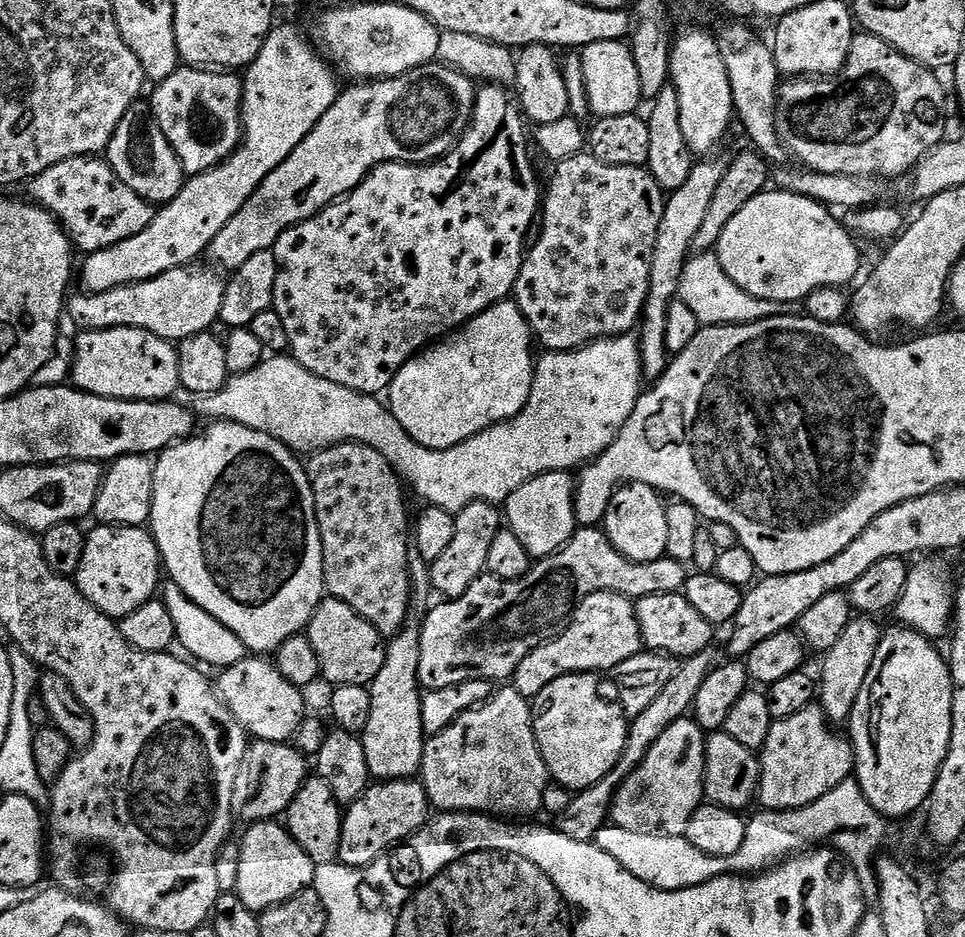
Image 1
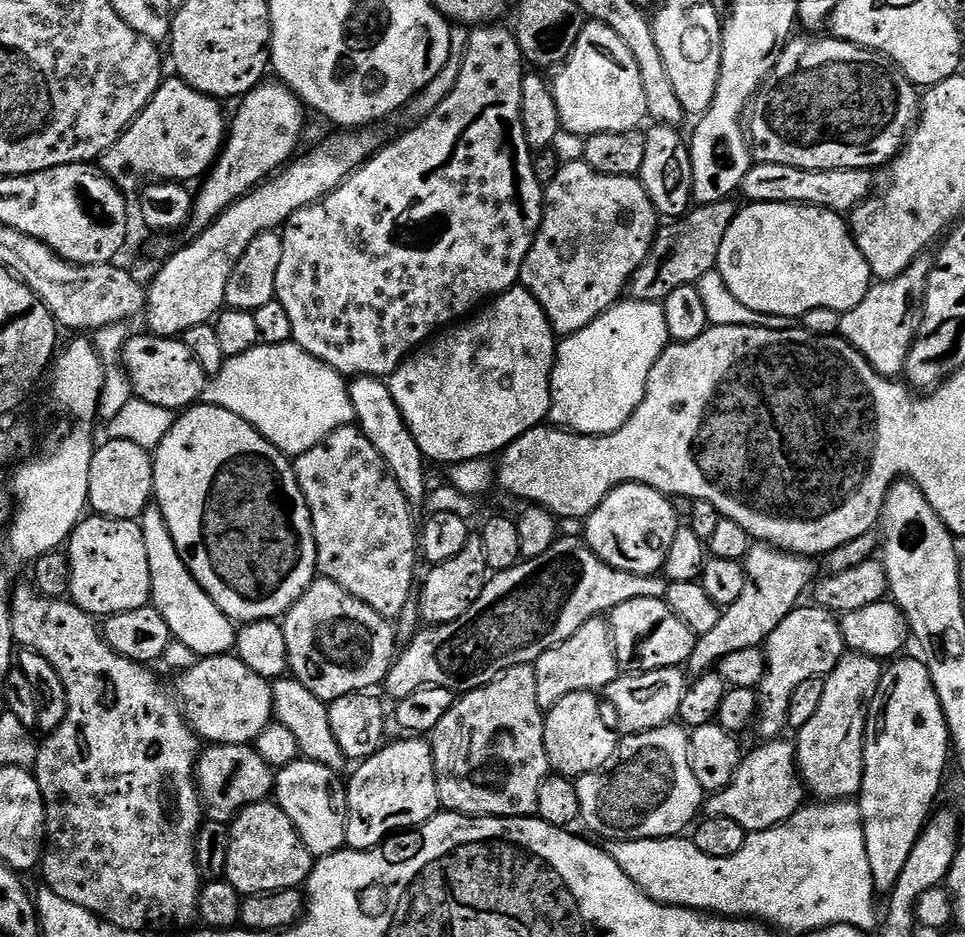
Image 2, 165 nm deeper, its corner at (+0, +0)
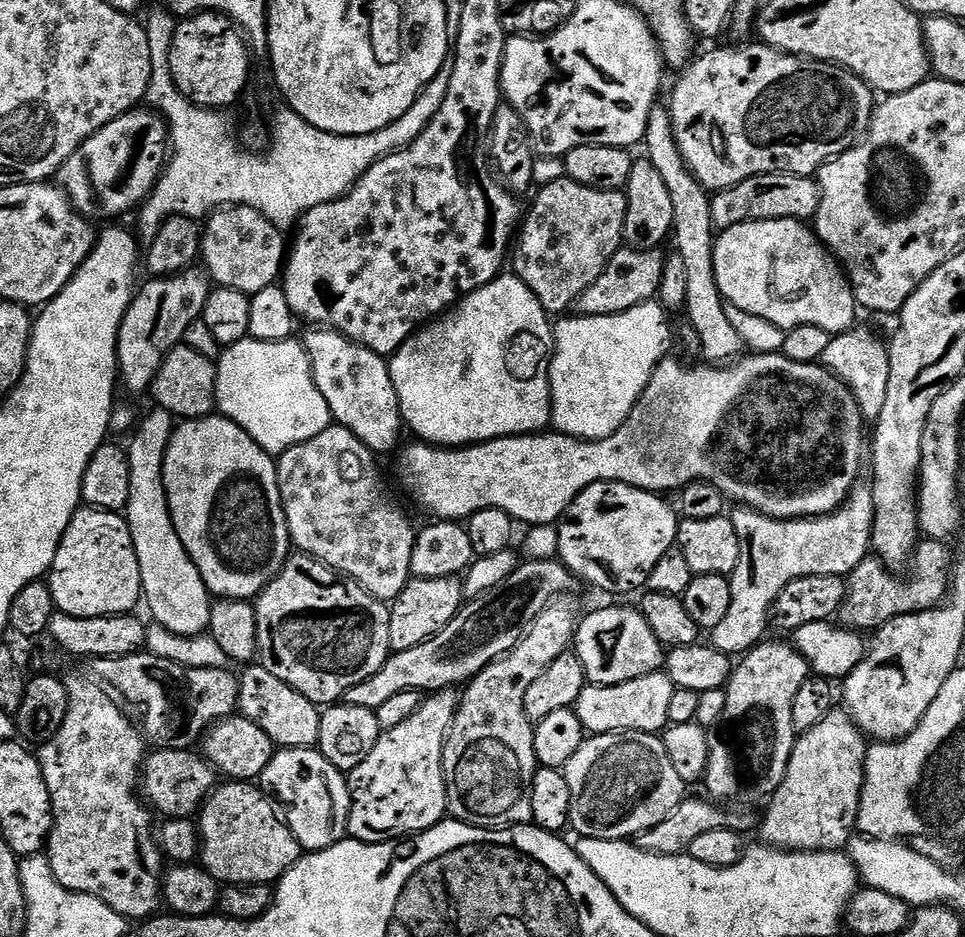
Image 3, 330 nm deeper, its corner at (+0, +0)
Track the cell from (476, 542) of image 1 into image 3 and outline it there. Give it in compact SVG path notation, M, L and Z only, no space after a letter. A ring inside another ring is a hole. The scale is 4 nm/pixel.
M460 576L409 580L402 594L398 594L398 598L390 604L392 652L414 650L414 646L422 646L422 642L433 640L459 614L465 603L464 586Z

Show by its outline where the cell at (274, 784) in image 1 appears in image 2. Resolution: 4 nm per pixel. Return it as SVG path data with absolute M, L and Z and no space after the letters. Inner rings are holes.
M214 744L205 747L196 761L195 777L196 787L200 789L203 815L209 820L226 825L231 825L243 808L269 799L274 792L274 768L252 744Z

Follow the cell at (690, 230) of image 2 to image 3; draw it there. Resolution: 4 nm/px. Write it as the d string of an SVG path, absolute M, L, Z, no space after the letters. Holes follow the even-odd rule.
M624 246L621 252L613 251L606 270L594 278L591 286L579 296L574 305L581 316L609 316L630 310L634 306L657 299L664 280L666 256L660 248L633 248Z

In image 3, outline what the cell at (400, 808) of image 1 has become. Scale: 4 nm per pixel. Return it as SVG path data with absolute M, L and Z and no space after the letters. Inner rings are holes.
M456 690L433 692L421 703L420 708L402 726L394 726L381 731L370 758L362 762L354 771L347 773L346 779L352 805L348 819L348 836L364 844L386 844L390 840L411 838L427 828L432 828L445 819L448 812L448 791L444 781L444 744L452 729L452 719L460 709L461 693Z

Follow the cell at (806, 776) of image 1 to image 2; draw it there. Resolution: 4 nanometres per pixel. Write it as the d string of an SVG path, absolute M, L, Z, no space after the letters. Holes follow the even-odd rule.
M784 739L760 742L749 756L747 753L741 759L730 786L707 797L707 815L734 818L738 826L750 833L770 830L789 820L798 809L805 807L806 789L796 767L796 745L791 739Z

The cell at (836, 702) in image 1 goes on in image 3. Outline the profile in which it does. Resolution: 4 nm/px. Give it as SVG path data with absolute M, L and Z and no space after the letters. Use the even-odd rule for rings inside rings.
M834 710L797 739L786 770L786 778L767 801L768 814L759 825L763 843L789 852L839 852L849 847L856 831L856 819L864 789L864 773L870 744L859 724L847 711Z

